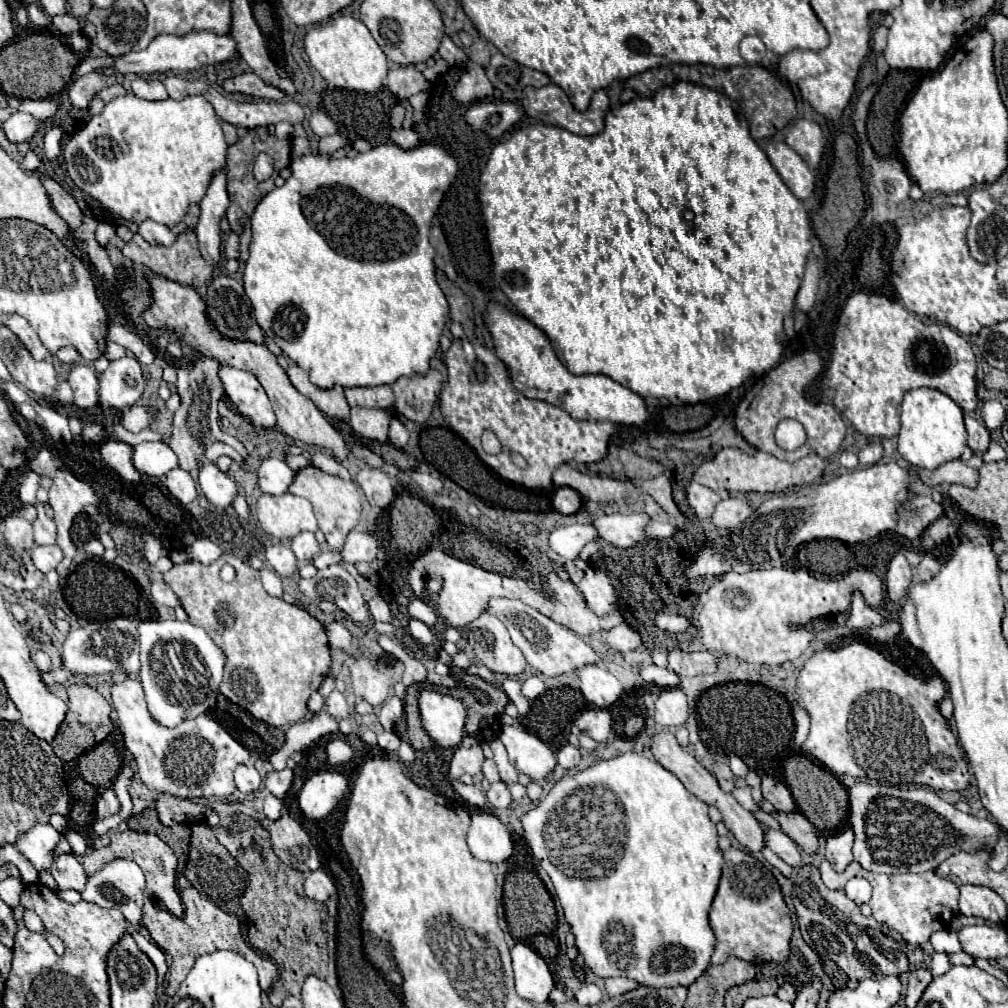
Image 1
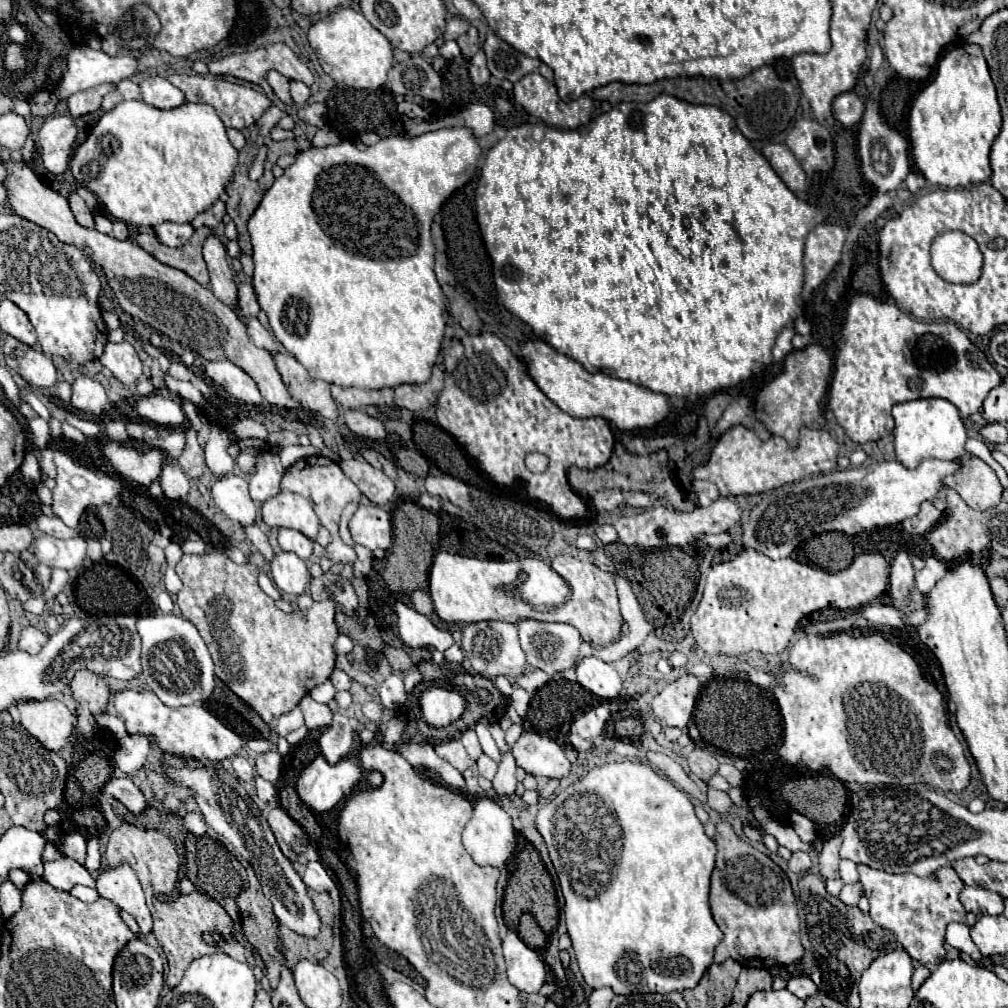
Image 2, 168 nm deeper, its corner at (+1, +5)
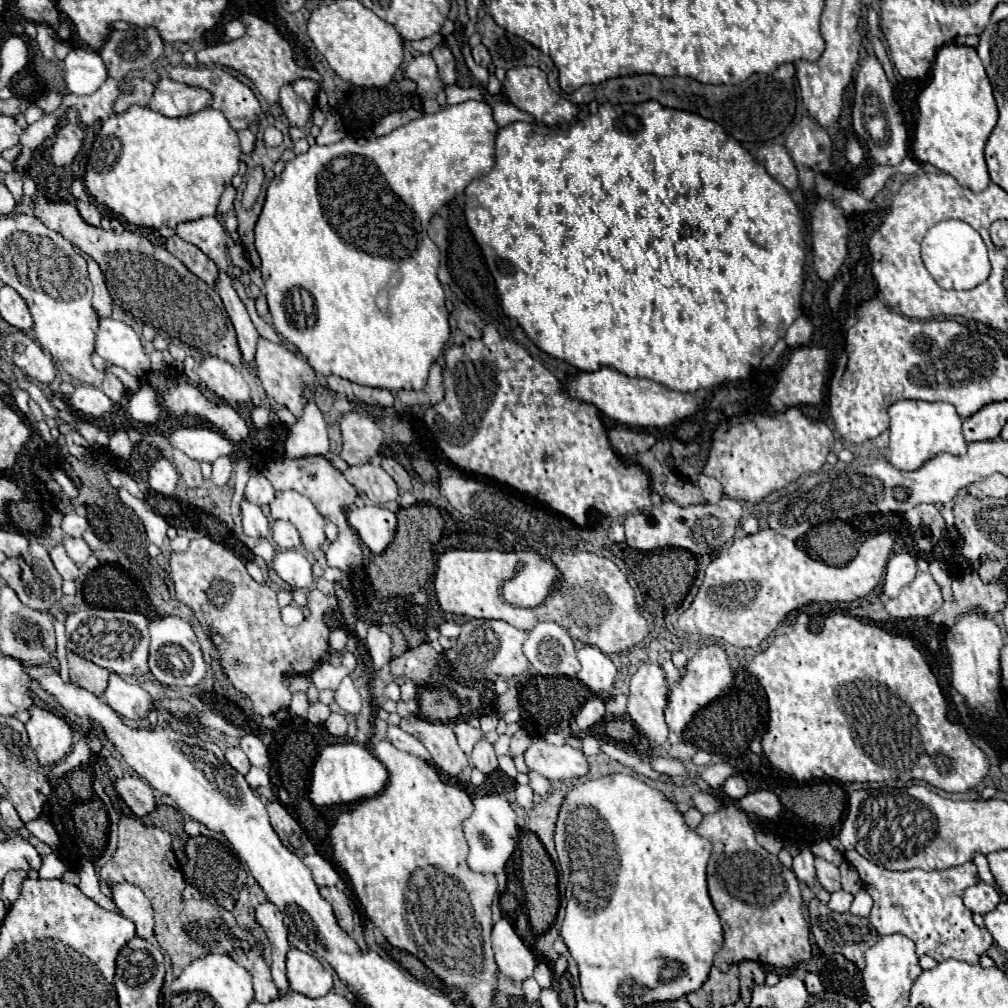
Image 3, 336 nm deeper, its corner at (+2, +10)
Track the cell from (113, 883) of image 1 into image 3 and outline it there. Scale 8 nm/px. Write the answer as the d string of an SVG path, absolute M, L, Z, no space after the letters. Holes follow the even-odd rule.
M114 884L112 886L112 900L120 908L122 916L130 918L136 924L136 934L142 938L150 938L154 934L154 918L152 918L152 906L146 894L130 884Z

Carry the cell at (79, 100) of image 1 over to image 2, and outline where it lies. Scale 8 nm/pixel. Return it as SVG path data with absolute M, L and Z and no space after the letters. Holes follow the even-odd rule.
M101 85L101 87L89 89L89 91L71 95L71 97L69 97L71 117L77 119L77 117L83 117L83 115L89 115L89 113L99 111L101 101L103 101L103 95L107 95L111 89L115 89L115 85Z

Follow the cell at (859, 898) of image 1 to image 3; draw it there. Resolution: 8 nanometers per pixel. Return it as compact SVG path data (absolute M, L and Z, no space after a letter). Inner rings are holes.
M838 890L838 892L834 892L832 894L832 898L830 898L830 908L832 910L836 910L836 912L846 912L848 908L850 908L850 904L852 904L852 900L854 900L854 896L850 894L850 892L844 892L844 890Z

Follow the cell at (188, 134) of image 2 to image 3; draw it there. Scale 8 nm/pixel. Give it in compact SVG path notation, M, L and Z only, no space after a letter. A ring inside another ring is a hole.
M132 104L124 114L112 114L102 122L88 154L84 184L98 204L104 204L112 212L124 216L130 224L146 228L174 228L178 222L214 216L224 188L230 186L238 172L240 154L236 130L232 130L222 112L214 108L202 108L196 114L168 118L148 106Z

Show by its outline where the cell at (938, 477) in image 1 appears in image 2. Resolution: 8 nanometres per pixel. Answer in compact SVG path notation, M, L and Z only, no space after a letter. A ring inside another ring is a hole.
M965 455L961 461L961 471L949 475L945 479L945 485L949 489L955 489L963 497L963 501L977 511L995 507L1003 495L1003 487L995 471L973 455Z

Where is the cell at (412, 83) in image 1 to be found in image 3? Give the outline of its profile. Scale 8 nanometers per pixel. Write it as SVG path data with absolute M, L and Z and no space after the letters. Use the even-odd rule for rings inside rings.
M420 54L412 58L412 62L404 70L404 78L418 84L418 96L422 100L434 100L440 90L444 90L444 82L438 76L438 68L430 54Z

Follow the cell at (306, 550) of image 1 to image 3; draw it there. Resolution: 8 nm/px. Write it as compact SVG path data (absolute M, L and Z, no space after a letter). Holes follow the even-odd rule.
M276 520L272 524L272 538L278 544L278 548L282 548L282 550L300 550L302 548L300 534L290 522Z

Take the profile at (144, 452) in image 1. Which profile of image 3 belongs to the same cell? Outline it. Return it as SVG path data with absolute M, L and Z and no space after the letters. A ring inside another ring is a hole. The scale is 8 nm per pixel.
M178 428L170 434L170 446L198 462L214 462L216 458L234 452L234 442L226 440L222 432L210 428Z

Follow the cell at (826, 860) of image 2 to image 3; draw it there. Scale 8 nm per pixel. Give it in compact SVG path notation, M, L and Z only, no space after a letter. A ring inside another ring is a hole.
M816 858L816 876L818 876L818 882L828 892L840 890L840 870L832 862L828 862L824 858Z

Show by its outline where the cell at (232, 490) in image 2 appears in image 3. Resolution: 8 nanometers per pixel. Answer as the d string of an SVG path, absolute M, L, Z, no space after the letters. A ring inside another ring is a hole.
M242 498L240 502L240 516L242 516L242 530L246 536L252 538L266 538L268 536L268 526L266 526L266 516L262 514L260 506L248 502Z

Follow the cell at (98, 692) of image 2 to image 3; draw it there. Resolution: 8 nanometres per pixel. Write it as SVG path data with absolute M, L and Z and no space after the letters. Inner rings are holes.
M68 652L68 664L70 664L70 680L76 686L80 686L96 696L104 694L108 676L110 676L110 672L106 668L100 668L94 662L88 662L82 656L72 654L72 652Z

